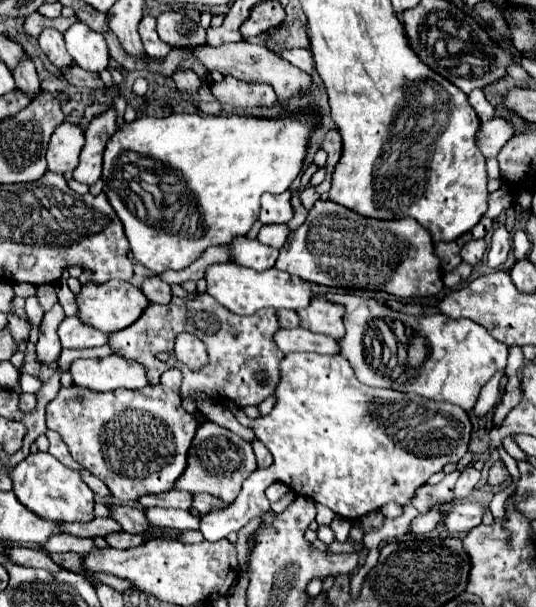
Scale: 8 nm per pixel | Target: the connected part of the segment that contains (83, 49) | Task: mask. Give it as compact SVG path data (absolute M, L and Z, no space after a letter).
M82 21L74 23L64 33L64 39L66 39L68 53L72 55L76 65L80 65L88 71L96 71L96 73L100 73L108 67L110 53L108 53L106 39L104 39L104 35L92 31L86 23L82 23Z

